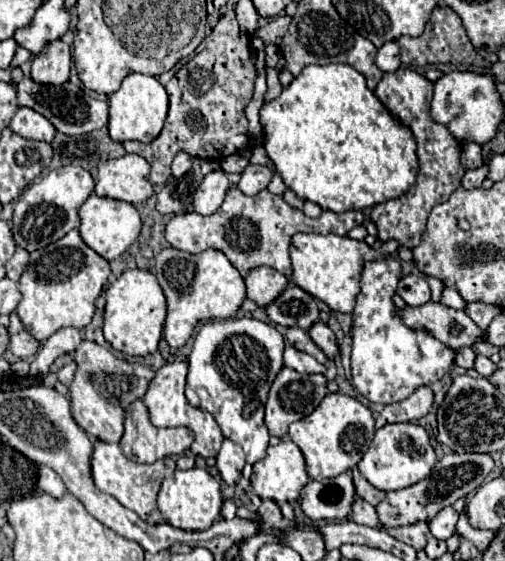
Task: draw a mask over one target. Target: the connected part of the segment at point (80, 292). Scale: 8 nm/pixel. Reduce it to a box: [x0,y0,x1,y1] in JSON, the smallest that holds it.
[16,230,112,342]

